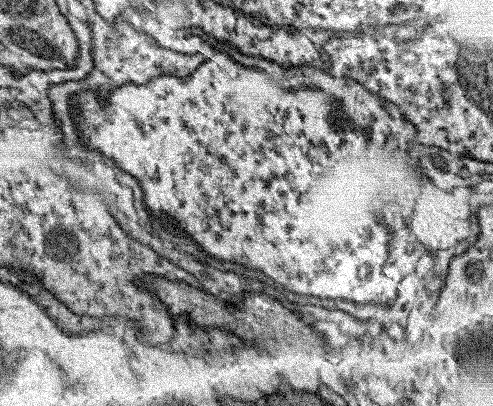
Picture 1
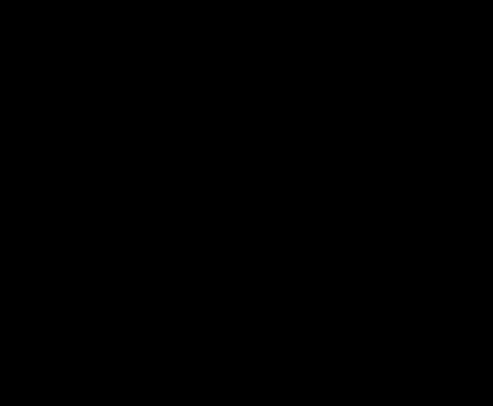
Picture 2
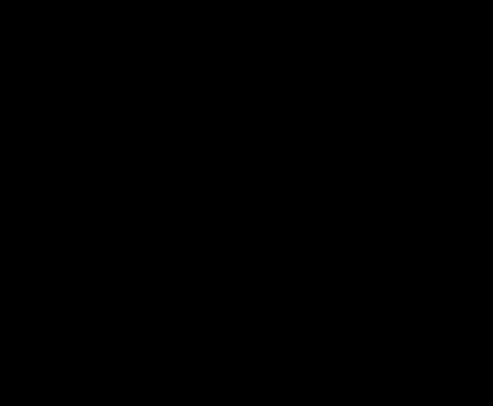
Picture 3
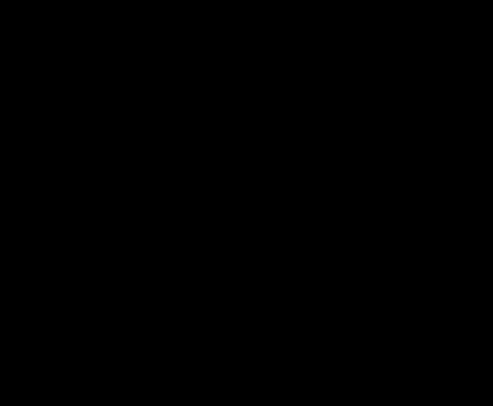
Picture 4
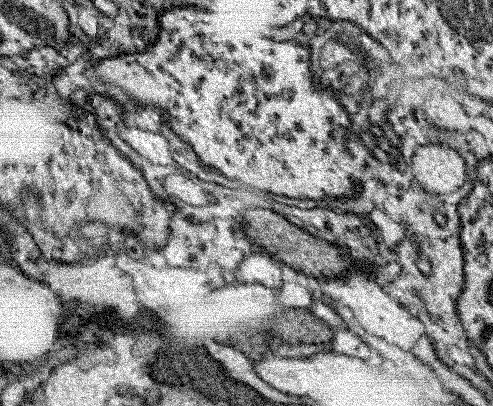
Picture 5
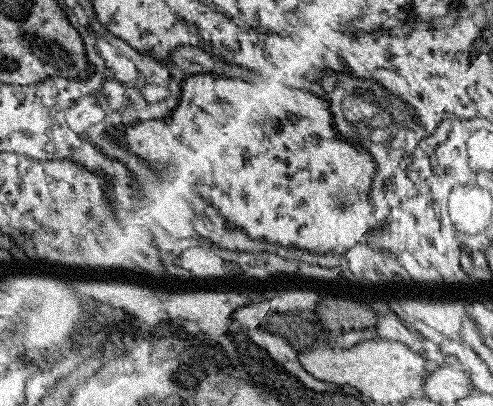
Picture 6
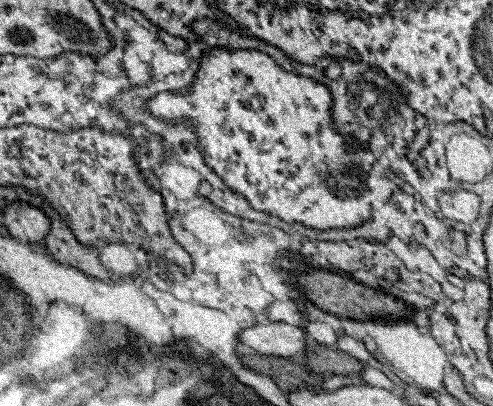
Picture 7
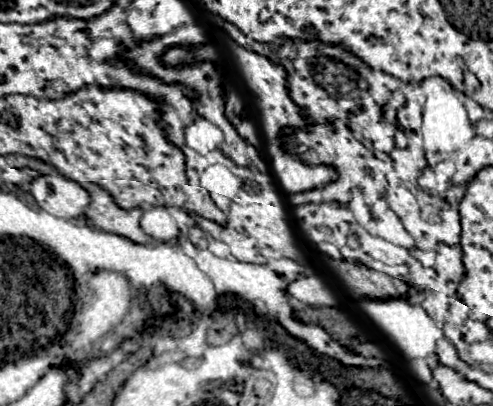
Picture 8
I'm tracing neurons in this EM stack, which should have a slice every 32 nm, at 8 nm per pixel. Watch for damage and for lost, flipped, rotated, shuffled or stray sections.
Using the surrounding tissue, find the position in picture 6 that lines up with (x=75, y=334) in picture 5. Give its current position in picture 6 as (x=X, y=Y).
(x=94, y=345)

